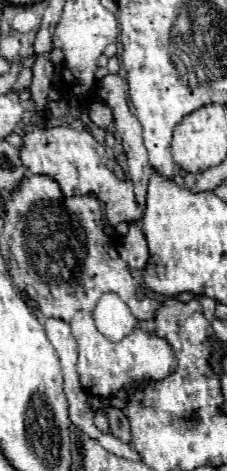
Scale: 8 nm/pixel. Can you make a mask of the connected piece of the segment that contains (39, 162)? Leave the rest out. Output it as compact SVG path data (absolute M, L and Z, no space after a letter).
M28 126L20 158L30 174L42 174L56 180L64 196L94 194L104 204L104 216L112 226L120 222L138 222L142 218L142 206L136 202L132 180L116 178L116 174L106 166L104 146L84 130L74 130L70 126Z

